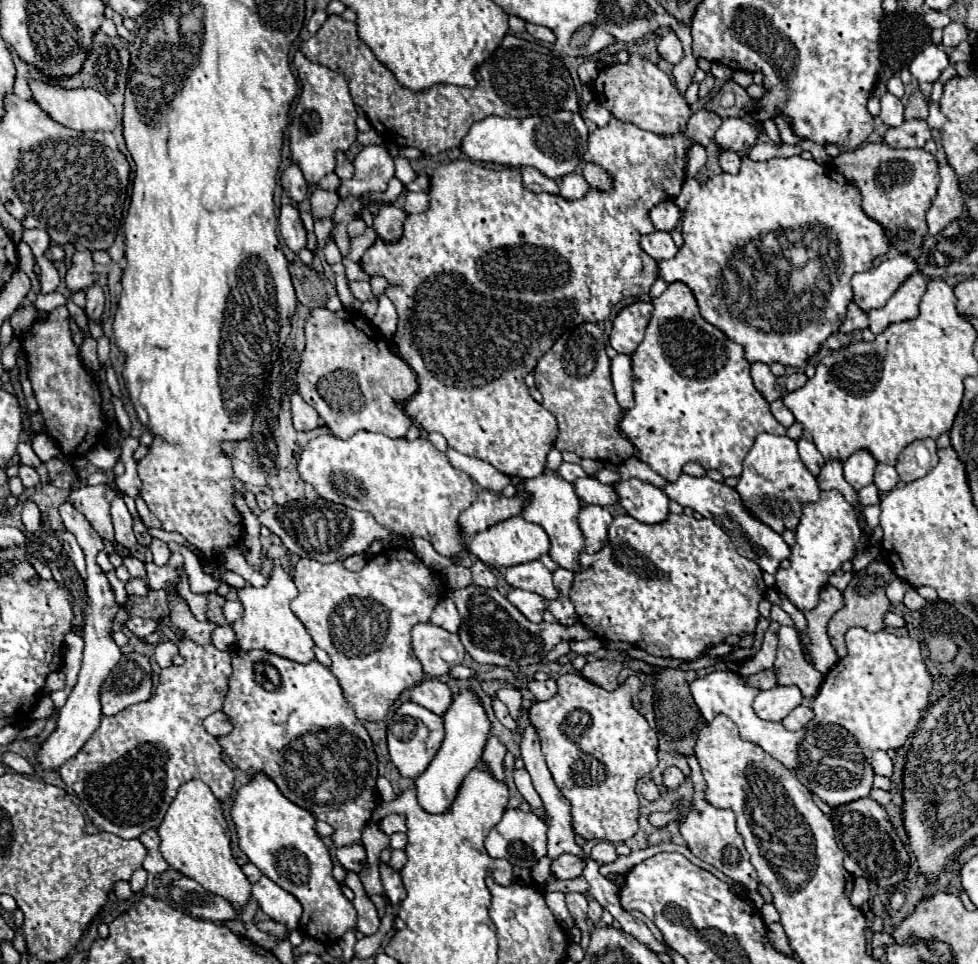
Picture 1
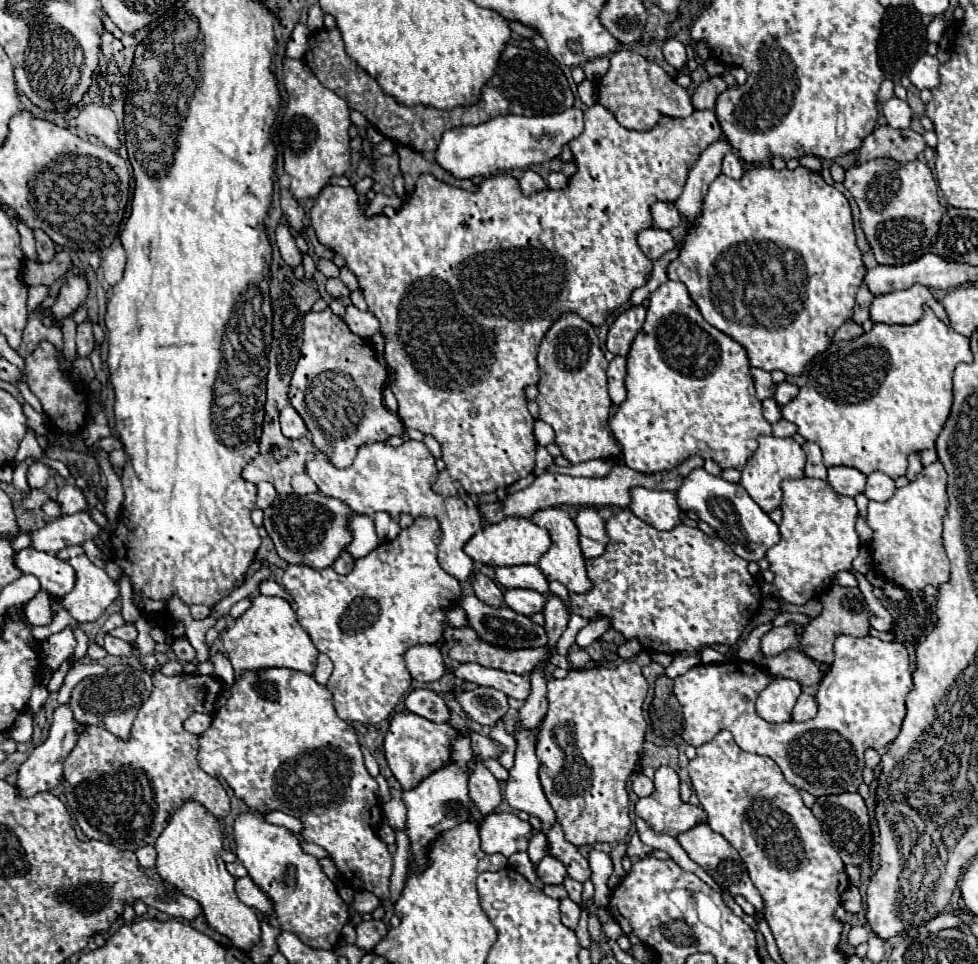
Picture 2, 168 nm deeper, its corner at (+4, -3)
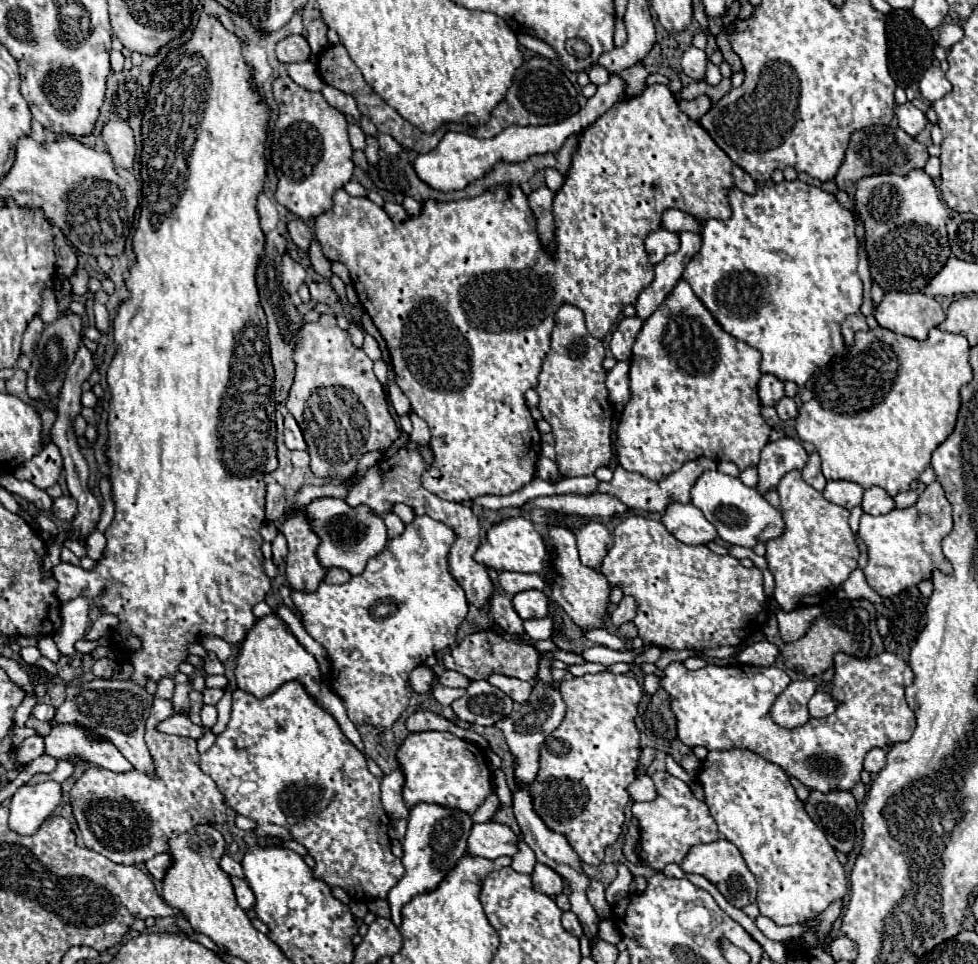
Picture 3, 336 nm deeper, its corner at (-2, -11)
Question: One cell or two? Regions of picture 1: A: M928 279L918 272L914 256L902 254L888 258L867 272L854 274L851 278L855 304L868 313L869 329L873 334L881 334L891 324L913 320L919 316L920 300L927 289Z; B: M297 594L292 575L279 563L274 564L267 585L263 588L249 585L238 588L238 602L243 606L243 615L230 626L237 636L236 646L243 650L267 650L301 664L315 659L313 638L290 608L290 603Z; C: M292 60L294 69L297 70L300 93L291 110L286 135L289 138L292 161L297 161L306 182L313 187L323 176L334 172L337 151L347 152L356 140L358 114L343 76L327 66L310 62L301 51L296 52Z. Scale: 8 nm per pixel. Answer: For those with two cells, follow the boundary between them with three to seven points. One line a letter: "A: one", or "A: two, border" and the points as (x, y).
A: two, border (917, 271), (913, 271), (881, 307), (874, 308), (868, 313)
B: one
C: one

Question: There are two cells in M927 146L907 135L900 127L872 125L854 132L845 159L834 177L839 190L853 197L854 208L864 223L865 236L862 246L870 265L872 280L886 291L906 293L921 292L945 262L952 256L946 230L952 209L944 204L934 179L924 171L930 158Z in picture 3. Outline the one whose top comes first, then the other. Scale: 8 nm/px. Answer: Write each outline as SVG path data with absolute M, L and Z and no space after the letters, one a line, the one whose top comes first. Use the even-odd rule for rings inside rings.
M872 125L854 132L849 146L846 147L845 159L834 177L839 190L846 191L853 197L856 183L868 175L880 175L894 173L894 175L907 176L909 172L924 170L927 160L930 158L927 146L916 141L911 135L907 135L900 127Z
M916 169L907 176L894 173L868 175L856 183L854 208L858 210L865 228L862 246L866 250L872 280L885 292L921 292L933 276L945 266L949 256L952 256L946 226L953 212L944 204L933 181L934 179L924 170Z

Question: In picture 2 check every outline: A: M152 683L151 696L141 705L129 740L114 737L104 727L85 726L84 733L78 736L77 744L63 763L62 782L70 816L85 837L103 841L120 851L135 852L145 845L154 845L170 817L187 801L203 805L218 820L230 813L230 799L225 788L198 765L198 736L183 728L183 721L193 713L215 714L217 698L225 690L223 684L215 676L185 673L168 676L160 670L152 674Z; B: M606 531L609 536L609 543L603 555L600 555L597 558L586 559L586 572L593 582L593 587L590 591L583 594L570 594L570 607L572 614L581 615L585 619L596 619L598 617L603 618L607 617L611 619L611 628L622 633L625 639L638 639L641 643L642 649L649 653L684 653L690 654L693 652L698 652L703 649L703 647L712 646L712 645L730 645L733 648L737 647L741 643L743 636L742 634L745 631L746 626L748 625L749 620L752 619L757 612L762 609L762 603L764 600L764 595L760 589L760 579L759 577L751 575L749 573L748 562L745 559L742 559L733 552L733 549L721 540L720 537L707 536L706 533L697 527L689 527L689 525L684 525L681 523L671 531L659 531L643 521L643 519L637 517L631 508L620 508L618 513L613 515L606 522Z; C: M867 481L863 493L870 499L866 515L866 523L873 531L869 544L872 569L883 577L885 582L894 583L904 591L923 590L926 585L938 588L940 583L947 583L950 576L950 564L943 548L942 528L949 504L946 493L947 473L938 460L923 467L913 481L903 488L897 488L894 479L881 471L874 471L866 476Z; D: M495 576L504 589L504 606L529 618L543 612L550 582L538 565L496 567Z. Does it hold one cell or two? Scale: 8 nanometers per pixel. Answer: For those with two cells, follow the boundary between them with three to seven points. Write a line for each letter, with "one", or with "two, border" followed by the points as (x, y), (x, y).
A: one
B: one
C: two, border (896, 489), (884, 501), (870, 500)
D: two, border (504, 590), (511, 587), (532, 588), (546, 595)

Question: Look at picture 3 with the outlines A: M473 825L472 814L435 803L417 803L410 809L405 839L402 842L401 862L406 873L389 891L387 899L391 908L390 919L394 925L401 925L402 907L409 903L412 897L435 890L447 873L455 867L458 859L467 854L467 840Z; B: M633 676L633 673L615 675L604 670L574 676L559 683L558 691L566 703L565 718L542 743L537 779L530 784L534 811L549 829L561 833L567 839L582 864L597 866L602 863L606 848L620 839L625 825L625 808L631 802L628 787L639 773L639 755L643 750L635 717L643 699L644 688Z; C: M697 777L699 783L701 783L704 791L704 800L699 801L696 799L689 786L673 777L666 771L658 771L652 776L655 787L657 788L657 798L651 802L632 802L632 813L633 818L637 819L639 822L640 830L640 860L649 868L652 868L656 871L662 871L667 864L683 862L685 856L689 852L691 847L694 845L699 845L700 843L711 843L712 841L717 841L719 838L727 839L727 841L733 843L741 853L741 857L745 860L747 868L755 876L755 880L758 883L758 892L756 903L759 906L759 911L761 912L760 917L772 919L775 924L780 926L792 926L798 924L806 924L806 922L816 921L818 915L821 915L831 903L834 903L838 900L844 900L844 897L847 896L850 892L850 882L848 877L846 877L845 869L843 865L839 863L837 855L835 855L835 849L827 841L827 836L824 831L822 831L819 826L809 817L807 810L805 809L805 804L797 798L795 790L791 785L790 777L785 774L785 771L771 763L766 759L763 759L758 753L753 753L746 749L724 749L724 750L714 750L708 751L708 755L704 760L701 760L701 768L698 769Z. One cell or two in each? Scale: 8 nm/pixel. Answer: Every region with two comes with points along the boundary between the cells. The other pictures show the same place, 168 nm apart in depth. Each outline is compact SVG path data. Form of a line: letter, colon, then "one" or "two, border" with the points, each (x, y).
A: one
B: one
C: two, border (704, 800), (710, 816), (716, 823), (720, 837)

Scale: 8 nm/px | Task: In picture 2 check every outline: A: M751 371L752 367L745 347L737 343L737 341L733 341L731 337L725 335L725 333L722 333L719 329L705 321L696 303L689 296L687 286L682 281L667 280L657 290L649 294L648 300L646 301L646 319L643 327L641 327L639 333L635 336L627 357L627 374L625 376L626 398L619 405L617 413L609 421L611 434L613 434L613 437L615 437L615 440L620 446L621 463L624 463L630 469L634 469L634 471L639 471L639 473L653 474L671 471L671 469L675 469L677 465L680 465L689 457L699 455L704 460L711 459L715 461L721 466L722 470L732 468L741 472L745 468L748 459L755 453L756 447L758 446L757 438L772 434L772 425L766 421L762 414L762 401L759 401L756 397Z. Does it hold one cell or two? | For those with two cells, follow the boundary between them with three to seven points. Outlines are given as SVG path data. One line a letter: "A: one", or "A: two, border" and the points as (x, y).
A: one

